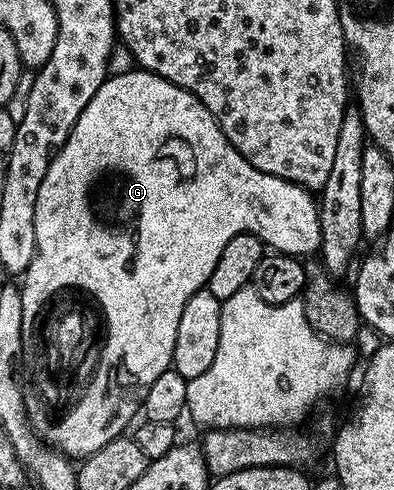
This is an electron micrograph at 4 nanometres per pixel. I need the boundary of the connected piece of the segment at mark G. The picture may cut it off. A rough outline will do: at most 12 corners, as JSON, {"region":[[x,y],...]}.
{"region":[[109,75],[34,210],[22,410],[129,431],[226,242],[320,246],[185,88]]}

